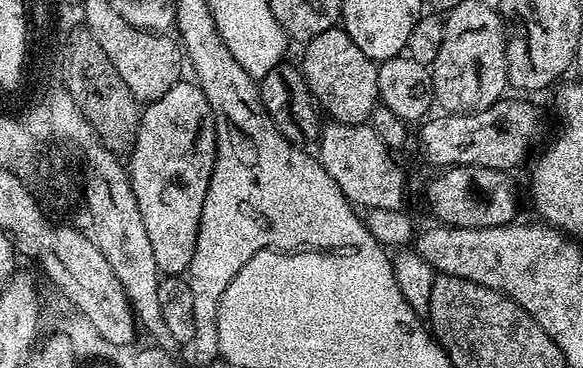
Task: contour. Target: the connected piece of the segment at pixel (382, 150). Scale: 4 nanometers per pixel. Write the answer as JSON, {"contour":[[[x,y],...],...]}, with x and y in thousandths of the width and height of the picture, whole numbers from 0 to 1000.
{"contour":[[[561,334],[551,351],[542,383],[544,432],[549,438],[556,465],[573,486],[583,505],[583,516],[592,527],[602,554],[621,571],[650,565],[652,571],[679,573],[691,563],[690,541],[696,533],[696,489],[690,481],[690,467],[683,459],[683,446],[674,435],[671,405],[654,380],[633,334],[626,337],[575,337]]]}

